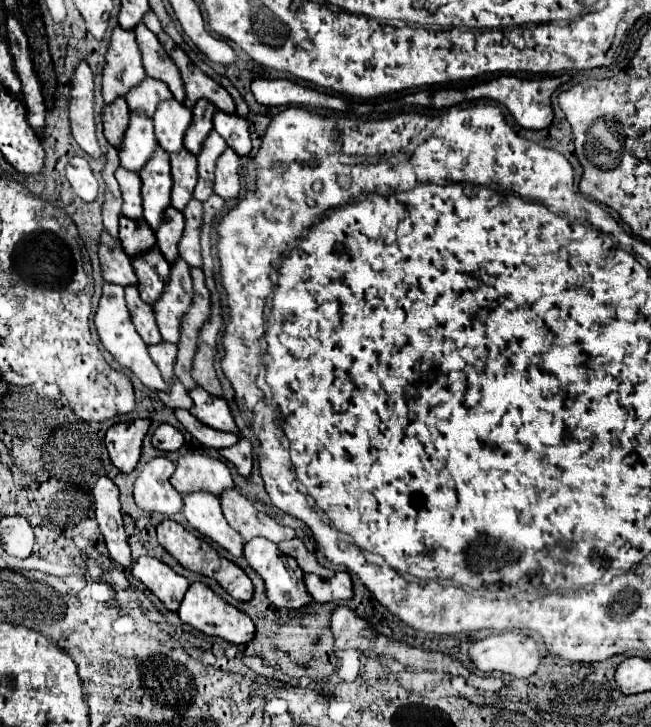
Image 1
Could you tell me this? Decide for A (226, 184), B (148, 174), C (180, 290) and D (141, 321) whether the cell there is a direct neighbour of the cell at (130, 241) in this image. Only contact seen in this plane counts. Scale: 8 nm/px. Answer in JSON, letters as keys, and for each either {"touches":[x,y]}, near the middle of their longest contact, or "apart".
{"A":"apart","B":{"touches":[148,224]},"C":"apart","D":"apart"}

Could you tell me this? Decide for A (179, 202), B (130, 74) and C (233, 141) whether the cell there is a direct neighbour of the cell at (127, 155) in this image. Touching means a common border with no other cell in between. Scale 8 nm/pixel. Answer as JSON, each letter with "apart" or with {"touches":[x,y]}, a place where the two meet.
{"A":"apart","B":"apart","C":"apart"}

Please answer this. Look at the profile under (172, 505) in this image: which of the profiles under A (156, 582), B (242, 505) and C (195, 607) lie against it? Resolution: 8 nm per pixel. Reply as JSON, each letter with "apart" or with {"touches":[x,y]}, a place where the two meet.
{"A":"apart","B":"apart","C":"apart"}

